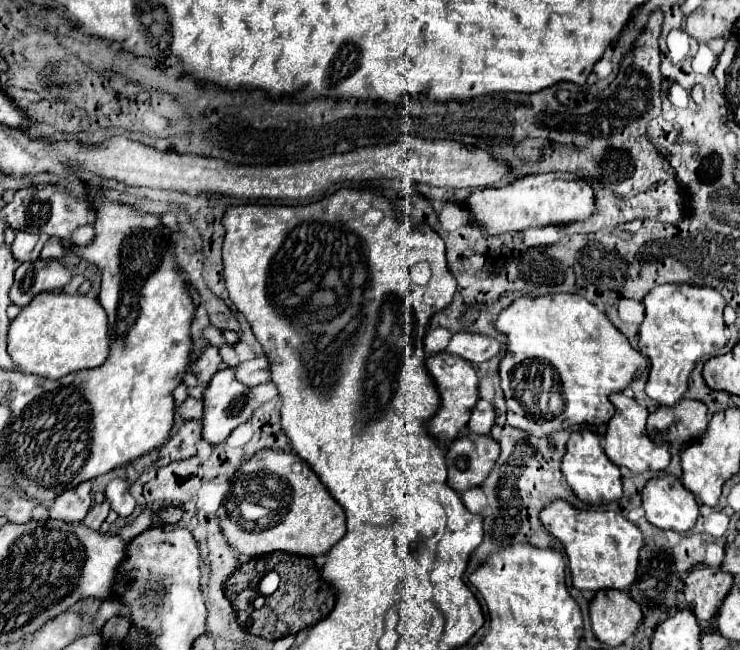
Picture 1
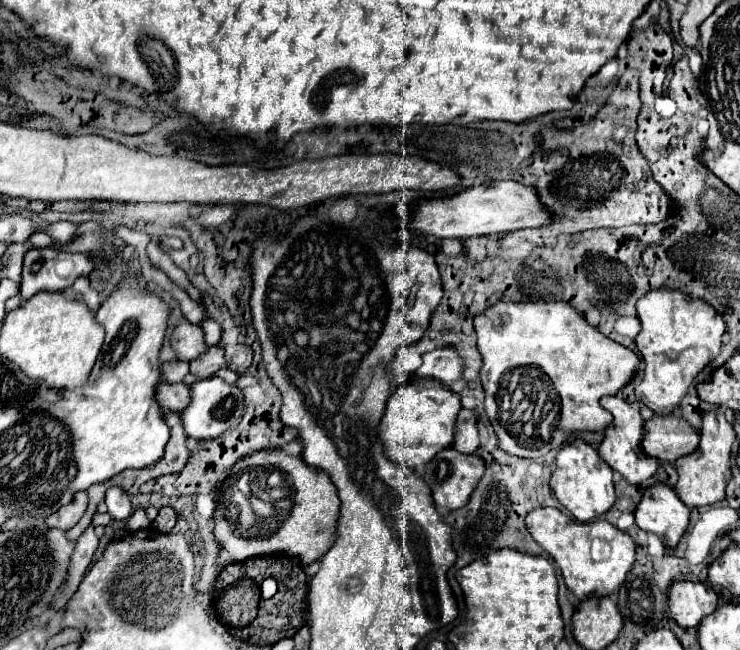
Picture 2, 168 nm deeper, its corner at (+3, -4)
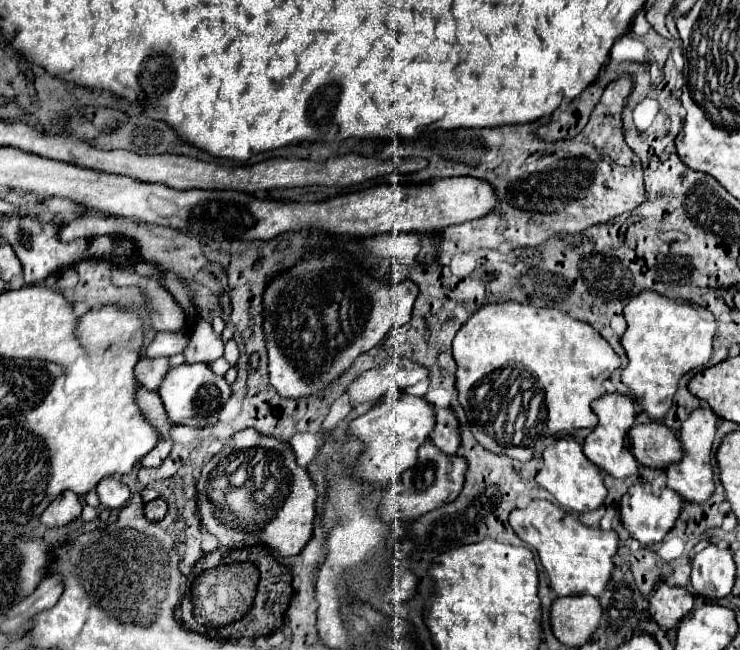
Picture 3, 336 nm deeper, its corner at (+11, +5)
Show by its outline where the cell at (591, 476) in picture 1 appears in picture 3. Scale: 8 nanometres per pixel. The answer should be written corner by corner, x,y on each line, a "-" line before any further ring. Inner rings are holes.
560,438
544,448
542,454
542,470
536,474
536,482
548,490
564,508
572,512
590,512
602,506
606,498
606,488
602,482
602,474
596,466
588,462
582,452
582,446
574,438

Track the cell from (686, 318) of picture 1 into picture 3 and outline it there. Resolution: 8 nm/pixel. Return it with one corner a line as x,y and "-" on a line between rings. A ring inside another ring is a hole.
638,294
624,308
628,330
622,336
622,348
628,356
628,366
622,370
622,382
632,388
638,404
652,422
662,422
668,414
678,380
696,368
708,364
712,356
712,338
716,334
714,316
692,304
672,302
660,294

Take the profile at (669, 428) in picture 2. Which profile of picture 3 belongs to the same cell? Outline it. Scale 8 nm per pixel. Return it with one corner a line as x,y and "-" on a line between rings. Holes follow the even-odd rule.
648,422
636,424
630,434
630,452
640,466
668,468
672,462
680,462
680,440
664,424

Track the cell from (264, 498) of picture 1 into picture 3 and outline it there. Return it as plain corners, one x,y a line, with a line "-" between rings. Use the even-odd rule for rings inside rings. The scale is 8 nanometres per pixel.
252,428
242,430
232,436
230,444
226,444
212,460
202,468
198,484
196,484
198,500
198,512
202,516
204,528
218,538
218,542
226,548
252,548
252,546
268,546
272,548
278,556
288,558
296,556
312,538
312,528
314,528
314,518
316,518
316,498
318,490
316,484
312,482
310,474
306,468
296,464
294,450
288,442
276,440
272,436
264,436
-
210,468
246,468
246,480
240,486
228,484
226,492
214,492
214,480
210,484

